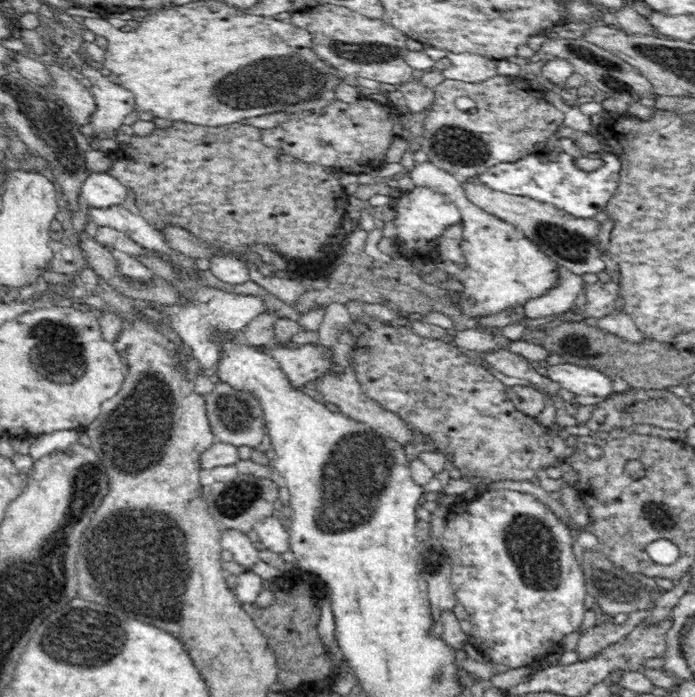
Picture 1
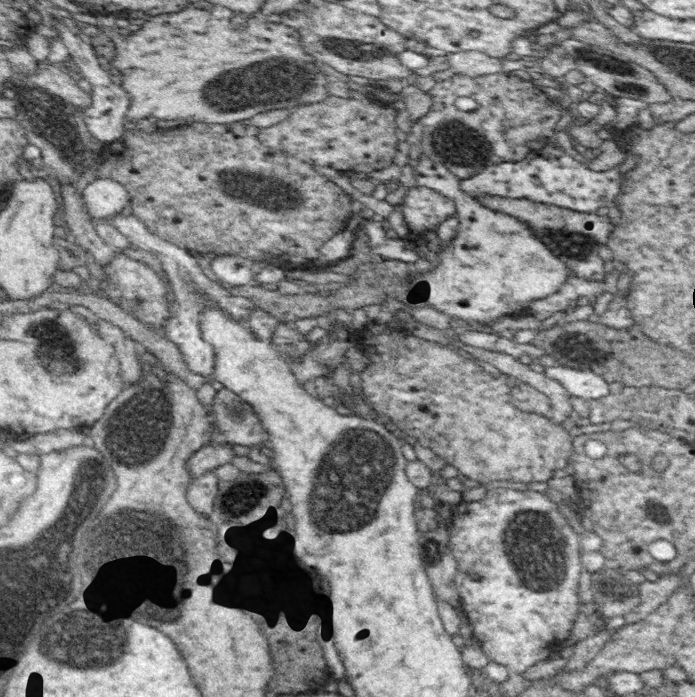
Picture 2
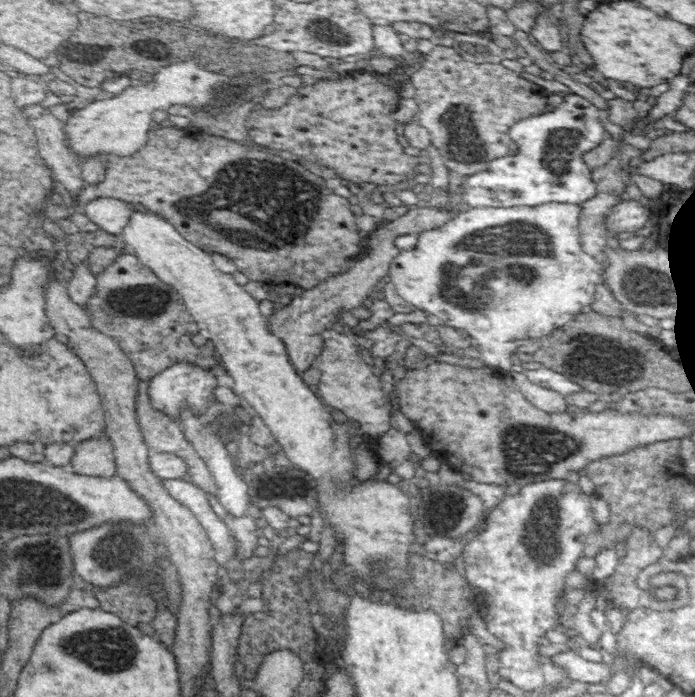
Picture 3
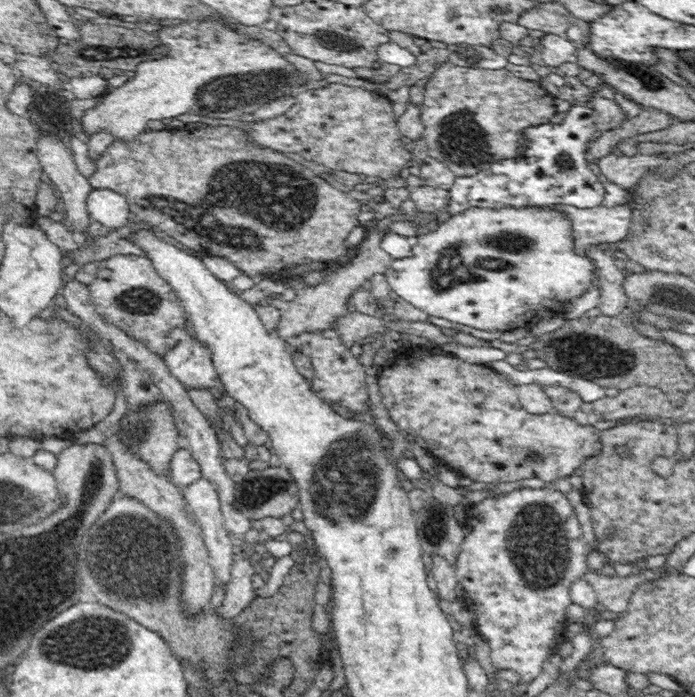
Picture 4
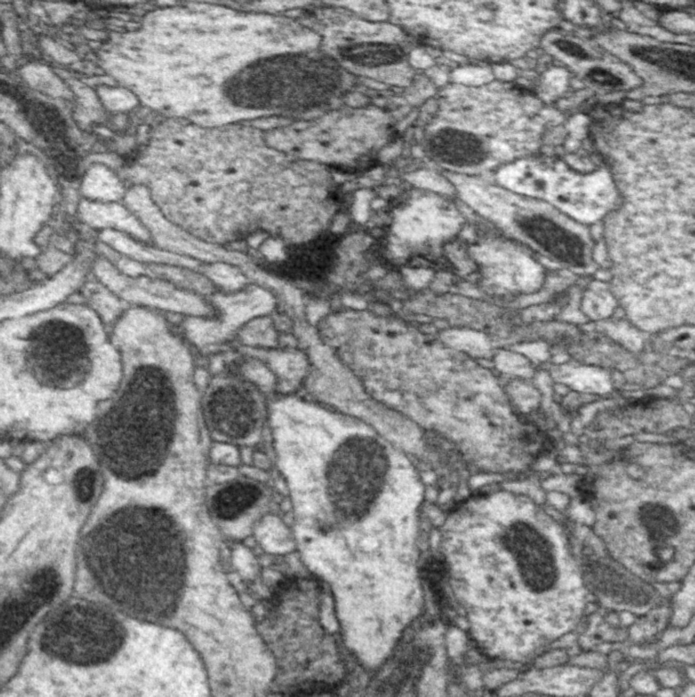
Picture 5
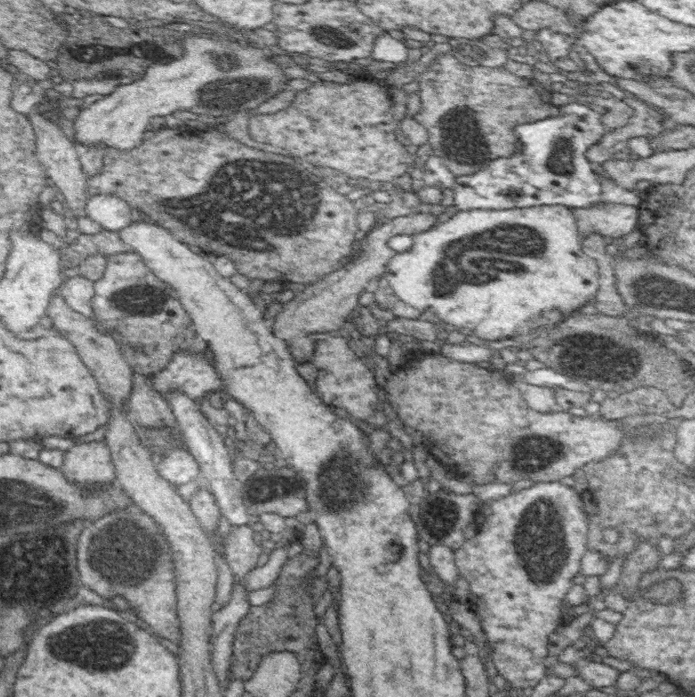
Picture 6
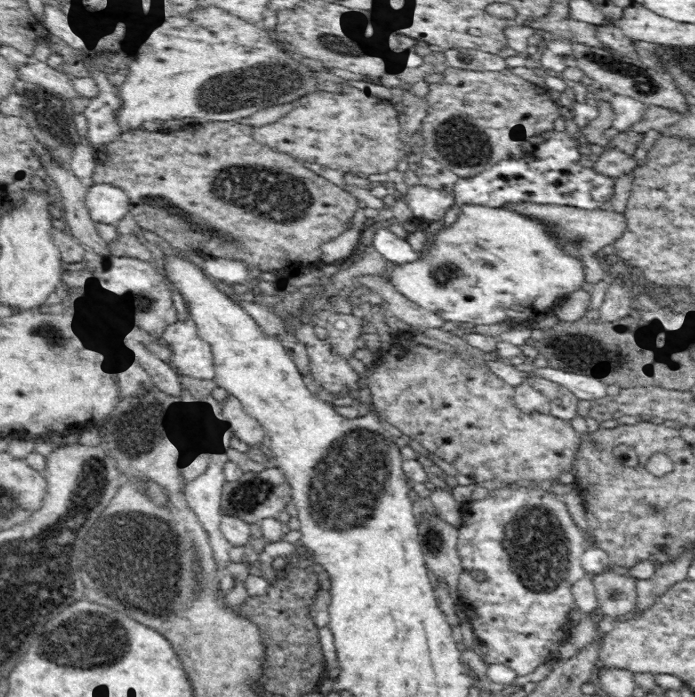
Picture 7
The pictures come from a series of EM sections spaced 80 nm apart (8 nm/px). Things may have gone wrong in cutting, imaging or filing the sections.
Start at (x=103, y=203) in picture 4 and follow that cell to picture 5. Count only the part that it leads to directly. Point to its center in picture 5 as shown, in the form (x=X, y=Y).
(x=101, y=184)

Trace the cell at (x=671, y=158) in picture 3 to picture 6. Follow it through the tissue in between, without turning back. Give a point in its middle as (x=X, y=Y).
(x=671, y=168)

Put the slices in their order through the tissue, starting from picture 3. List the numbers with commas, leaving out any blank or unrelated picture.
3, 6, 4, 7, 2, 1, 5

